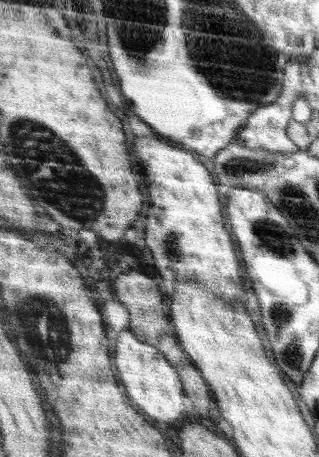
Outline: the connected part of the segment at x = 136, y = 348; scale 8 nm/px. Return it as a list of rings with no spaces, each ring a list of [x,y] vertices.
[[[122,330],[114,338],[116,344],[116,367],[120,381],[128,390],[132,402],[148,416],[158,422],[174,424],[184,418],[184,390],[180,382],[179,372],[170,364],[170,360],[154,345],[143,342],[130,330]]]

